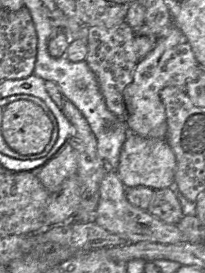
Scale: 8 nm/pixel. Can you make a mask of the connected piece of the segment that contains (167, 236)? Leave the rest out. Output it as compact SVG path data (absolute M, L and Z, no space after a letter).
M109 169L99 188L99 201L95 223L107 231L121 237L128 244L141 242L176 244L185 242L185 236L176 225L162 222L146 210L133 206L126 198L126 187L116 170Z

